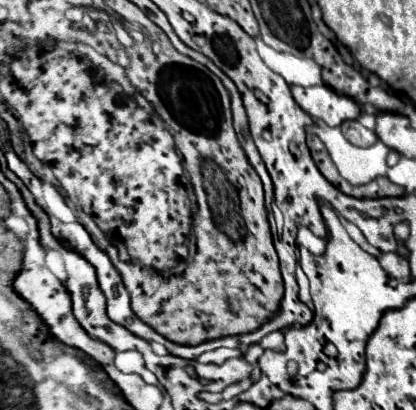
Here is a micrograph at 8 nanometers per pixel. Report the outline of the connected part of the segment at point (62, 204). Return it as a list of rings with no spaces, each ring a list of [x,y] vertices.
[[[46,197],[46,213],[60,219],[60,221],[74,221],[76,215],[74,215],[74,209],[66,203],[64,197]]]

